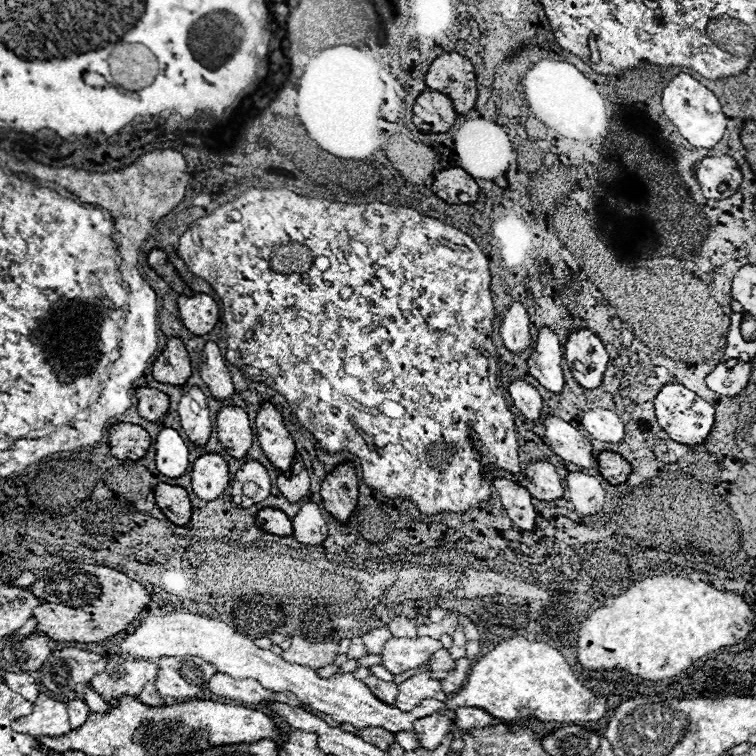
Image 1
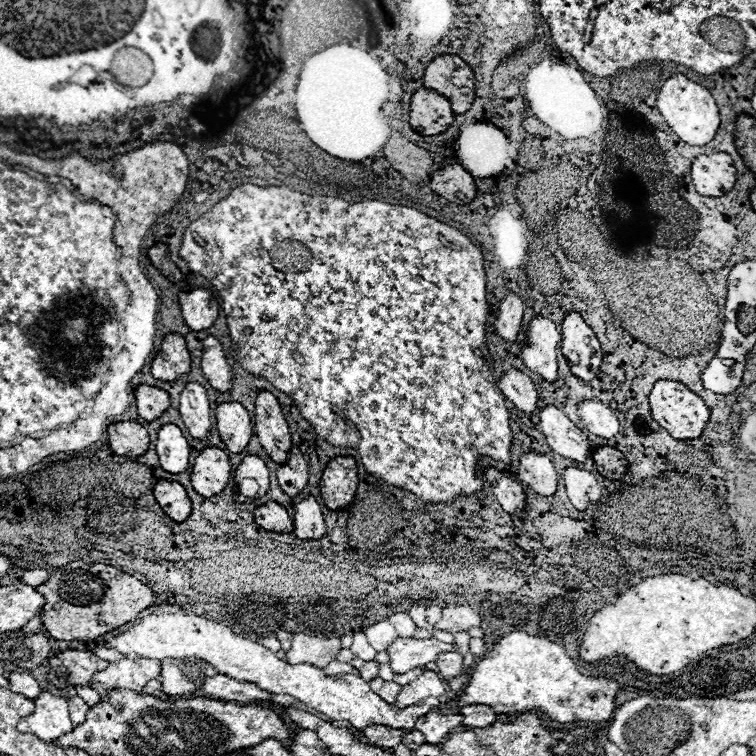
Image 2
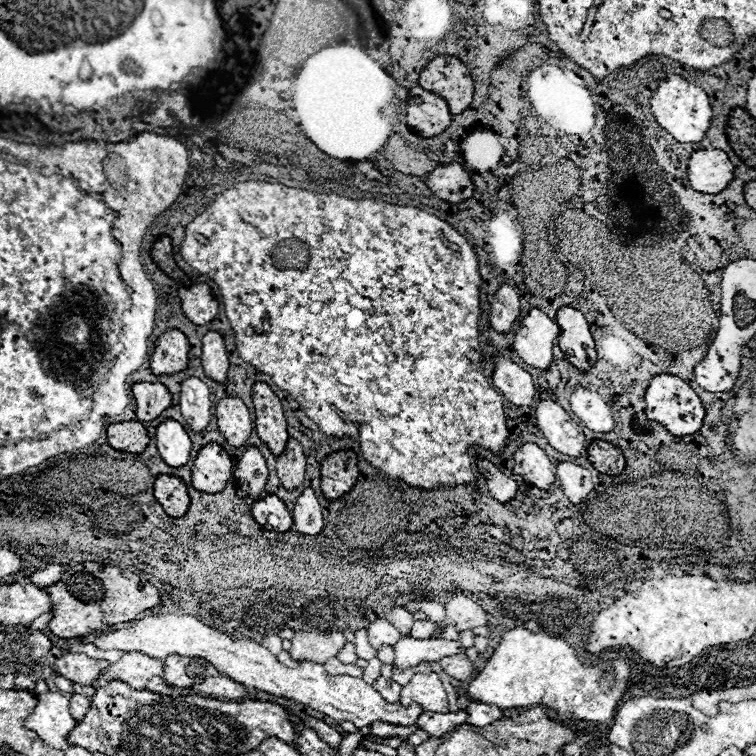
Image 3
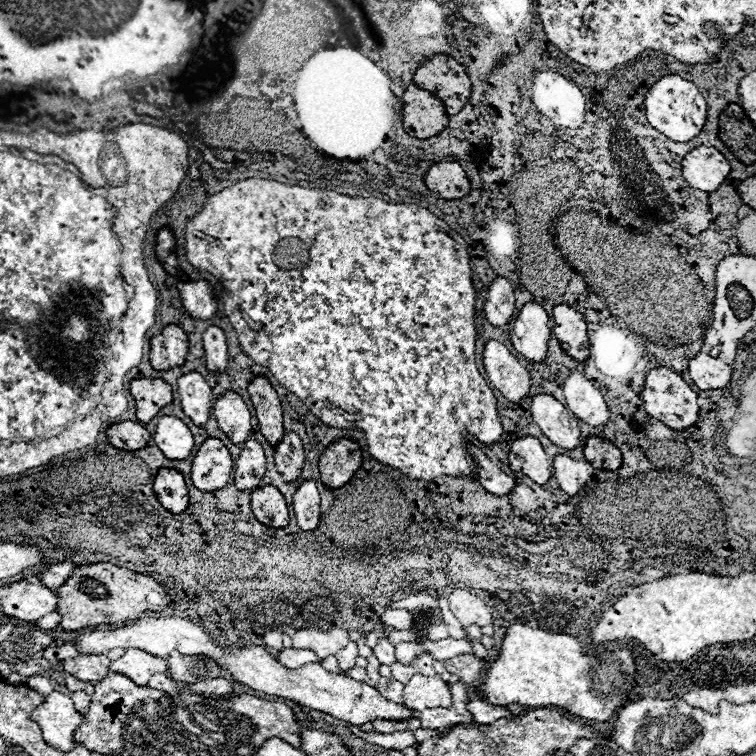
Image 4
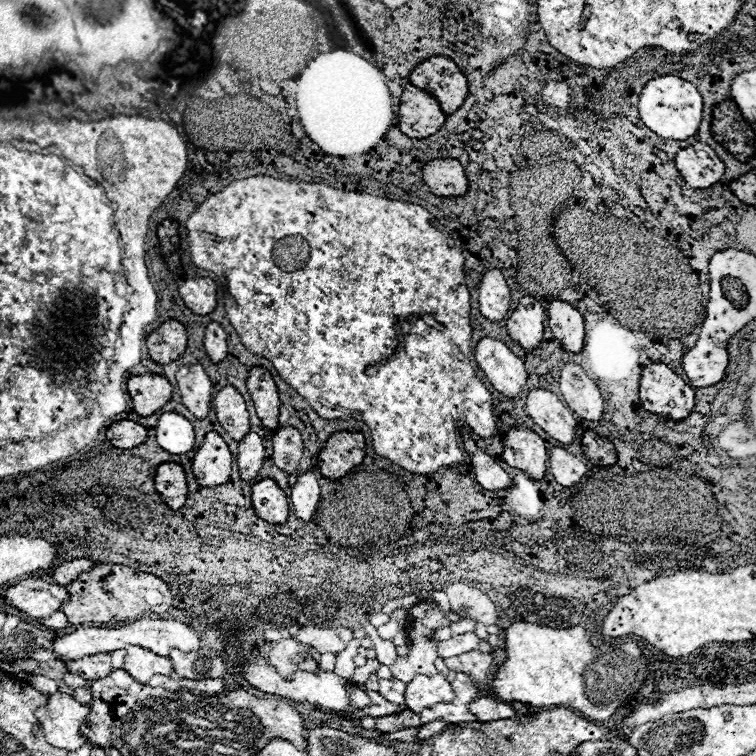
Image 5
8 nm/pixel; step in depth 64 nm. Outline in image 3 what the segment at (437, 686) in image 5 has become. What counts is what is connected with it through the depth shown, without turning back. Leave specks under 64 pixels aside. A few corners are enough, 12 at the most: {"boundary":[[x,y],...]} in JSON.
{"boundary":[[416,674],[400,692],[400,704],[448,712],[438,674]]}

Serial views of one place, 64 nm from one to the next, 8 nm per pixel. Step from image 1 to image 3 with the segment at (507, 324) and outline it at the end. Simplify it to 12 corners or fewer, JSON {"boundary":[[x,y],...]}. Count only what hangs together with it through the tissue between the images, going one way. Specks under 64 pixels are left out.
{"boundary":[[502,284],[492,302],[490,324],[510,332],[520,318],[520,298]]}

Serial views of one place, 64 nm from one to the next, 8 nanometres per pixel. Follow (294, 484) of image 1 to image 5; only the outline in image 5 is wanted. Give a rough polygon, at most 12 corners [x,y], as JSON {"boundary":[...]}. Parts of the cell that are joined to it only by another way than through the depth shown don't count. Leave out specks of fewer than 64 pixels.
{"boundary":[[296,428],[272,436],[274,462],[294,474],[302,460],[302,436]]}

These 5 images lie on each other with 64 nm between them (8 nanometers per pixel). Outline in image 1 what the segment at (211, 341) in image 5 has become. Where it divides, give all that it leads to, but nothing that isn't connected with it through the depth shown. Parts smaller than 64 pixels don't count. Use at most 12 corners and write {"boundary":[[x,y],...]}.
{"boundary":[[204,346],[200,378],[216,400],[234,394],[226,360]]}

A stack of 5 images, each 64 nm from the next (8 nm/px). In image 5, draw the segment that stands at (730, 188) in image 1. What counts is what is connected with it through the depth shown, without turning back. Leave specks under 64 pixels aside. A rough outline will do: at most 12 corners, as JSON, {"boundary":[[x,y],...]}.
{"boundary":[[700,142],[678,152],[676,168],[692,188],[712,188],[726,172]]}

